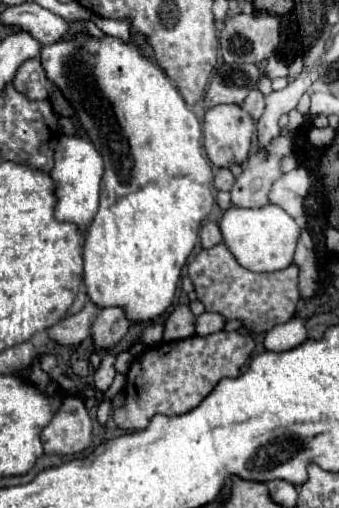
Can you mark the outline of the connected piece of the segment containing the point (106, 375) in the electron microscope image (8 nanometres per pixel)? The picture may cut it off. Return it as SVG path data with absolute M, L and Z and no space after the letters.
M105 354L105 356L103 356L103 360L101 360L99 370L95 372L95 388L97 388L99 392L107 392L107 388L111 386L113 378L115 378L113 362L115 362L115 356Z

